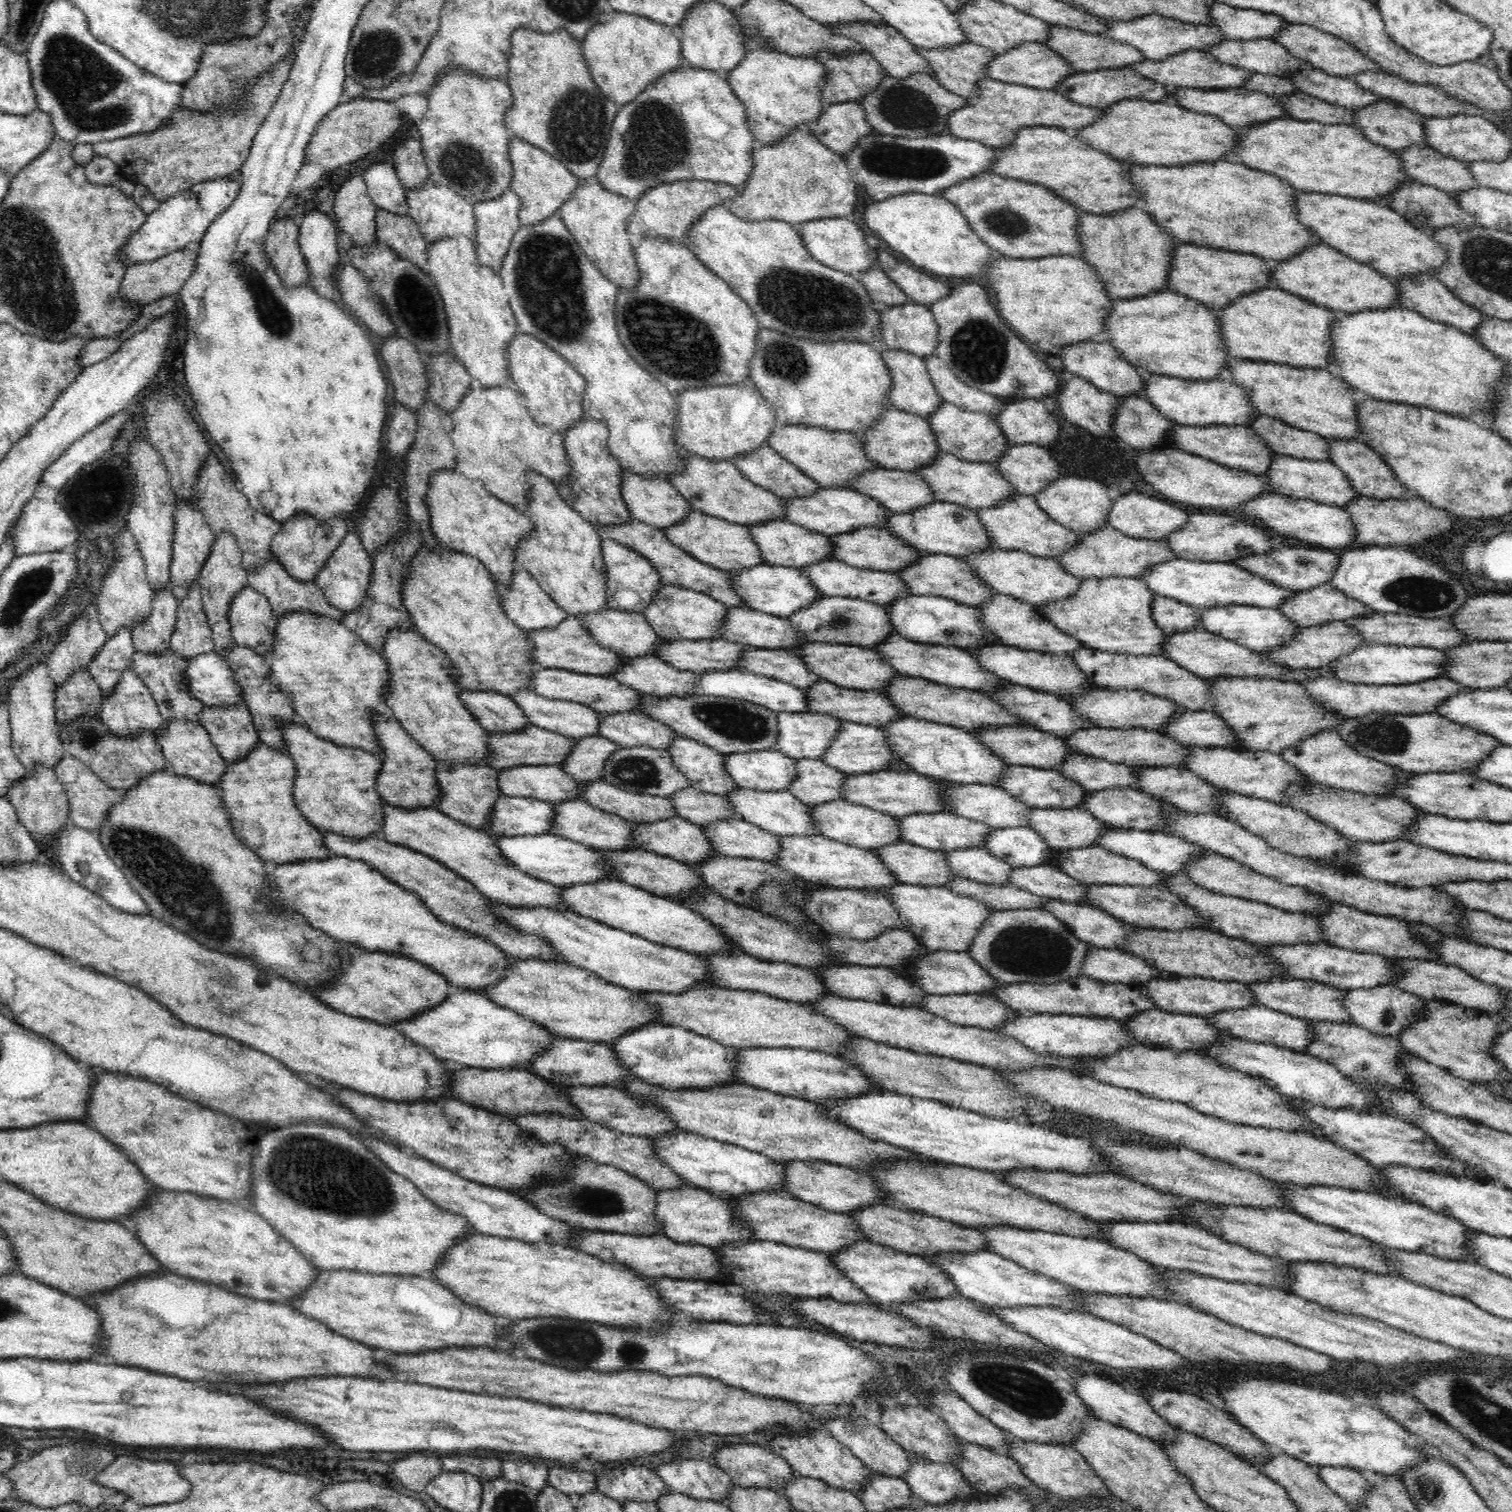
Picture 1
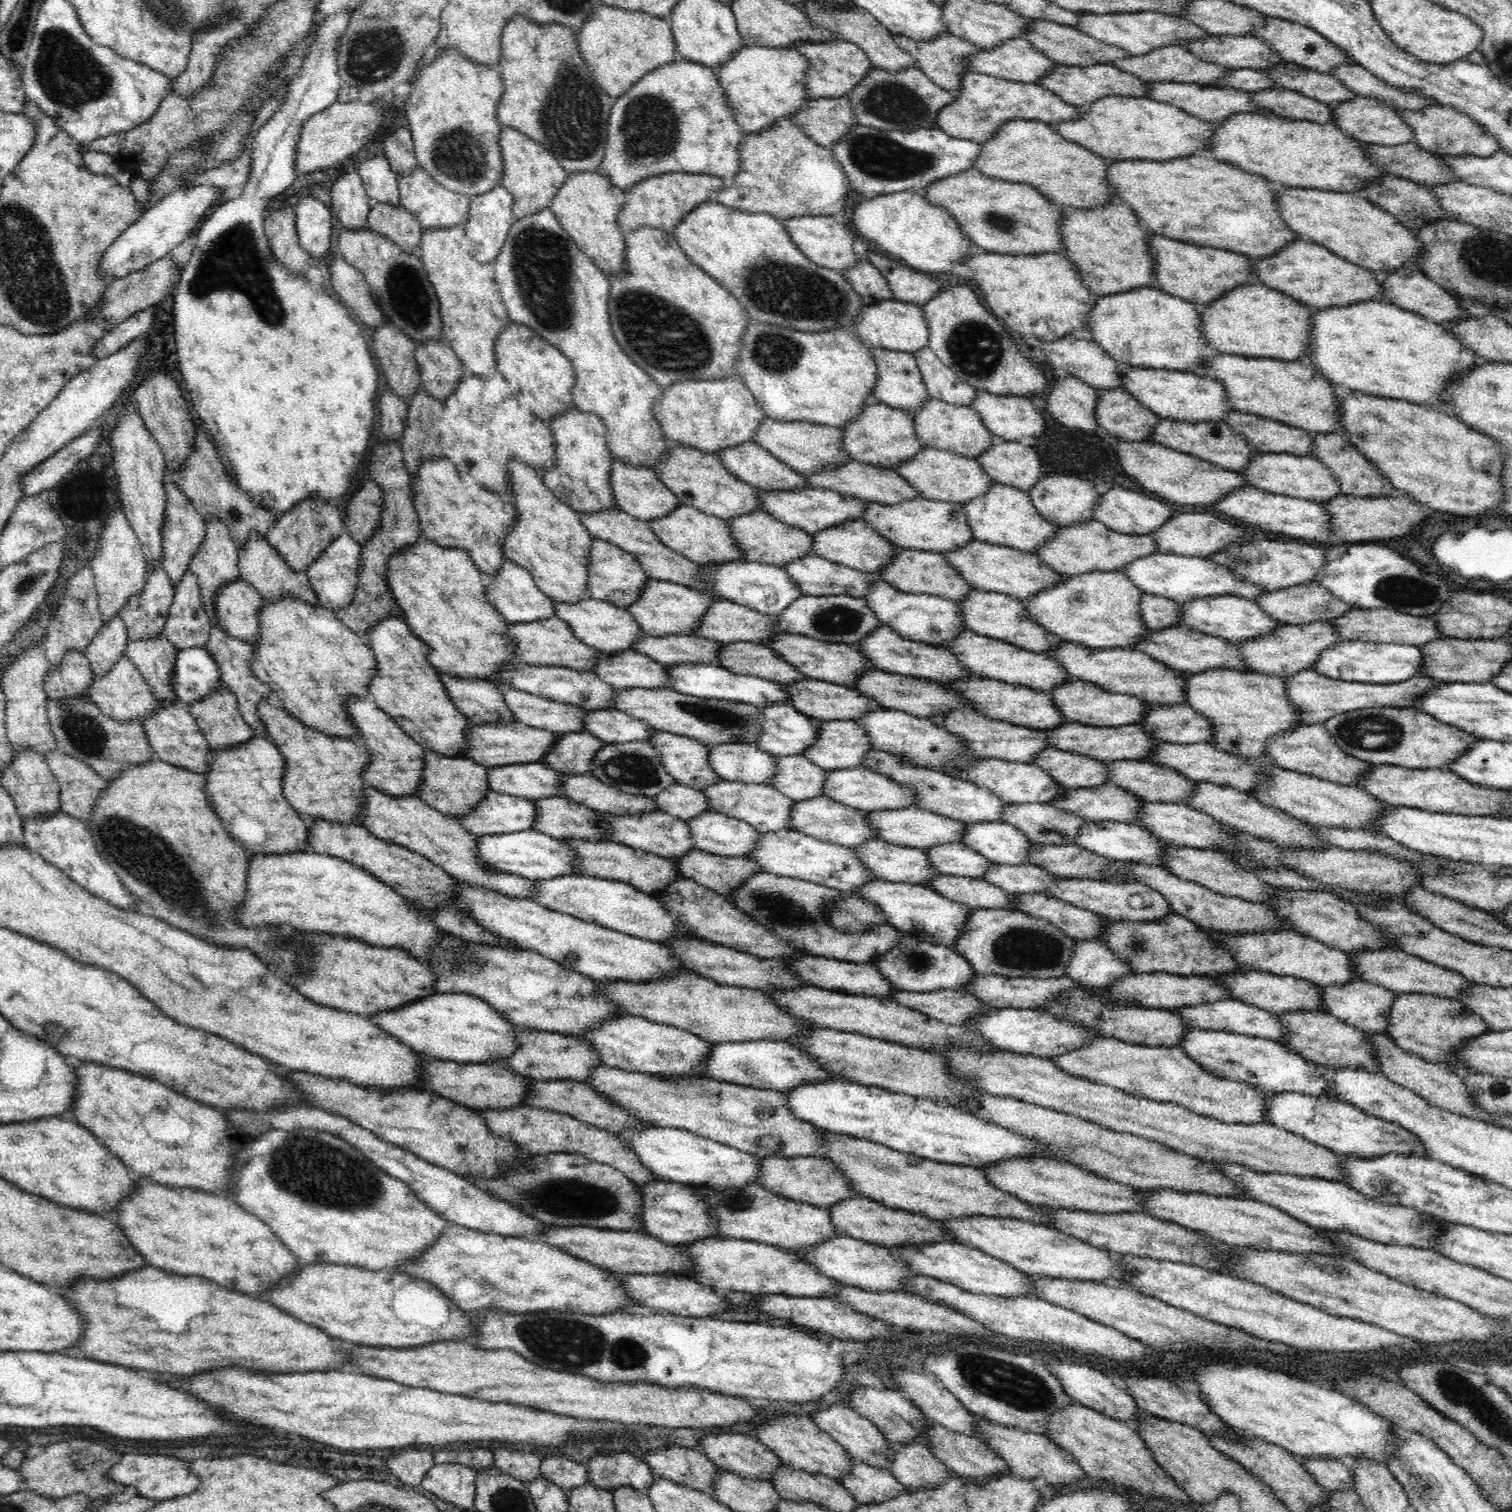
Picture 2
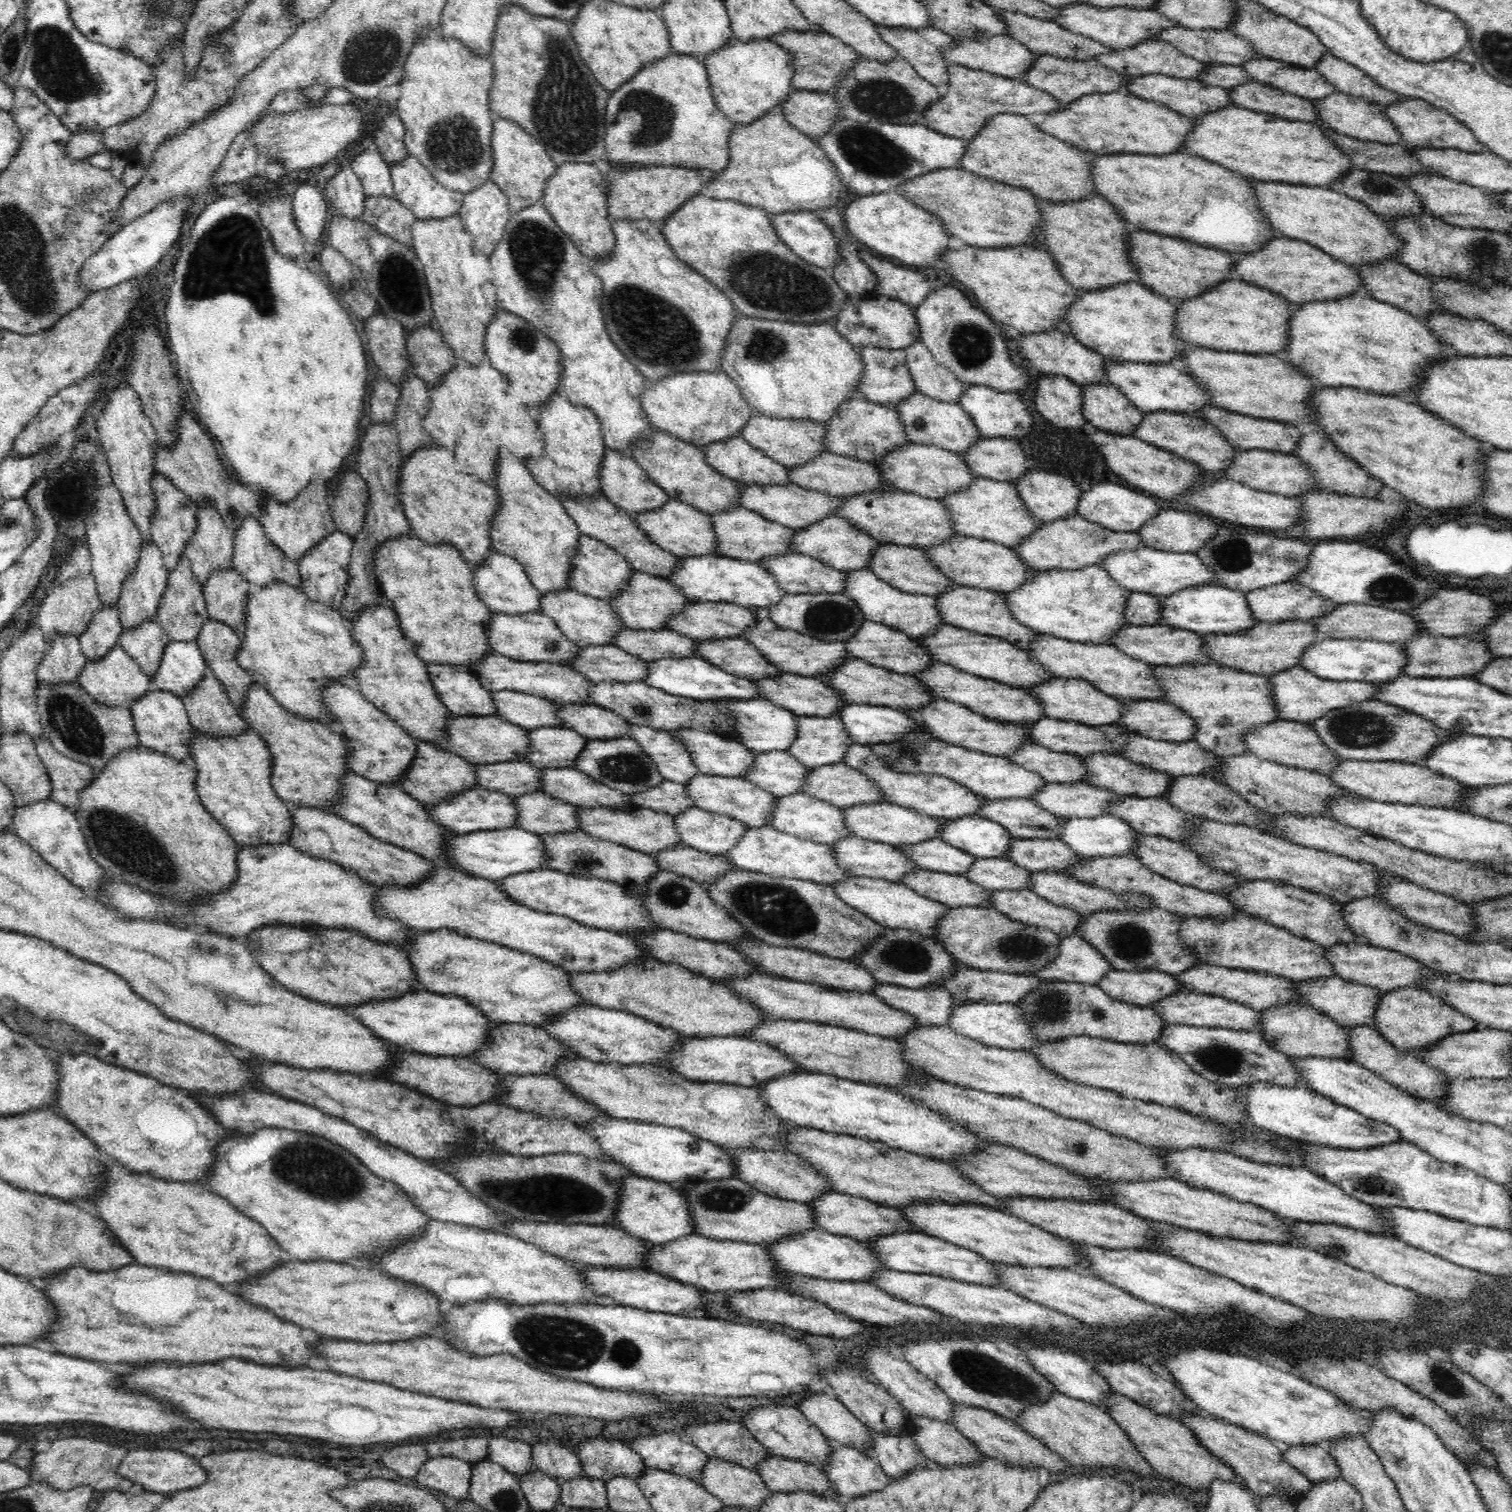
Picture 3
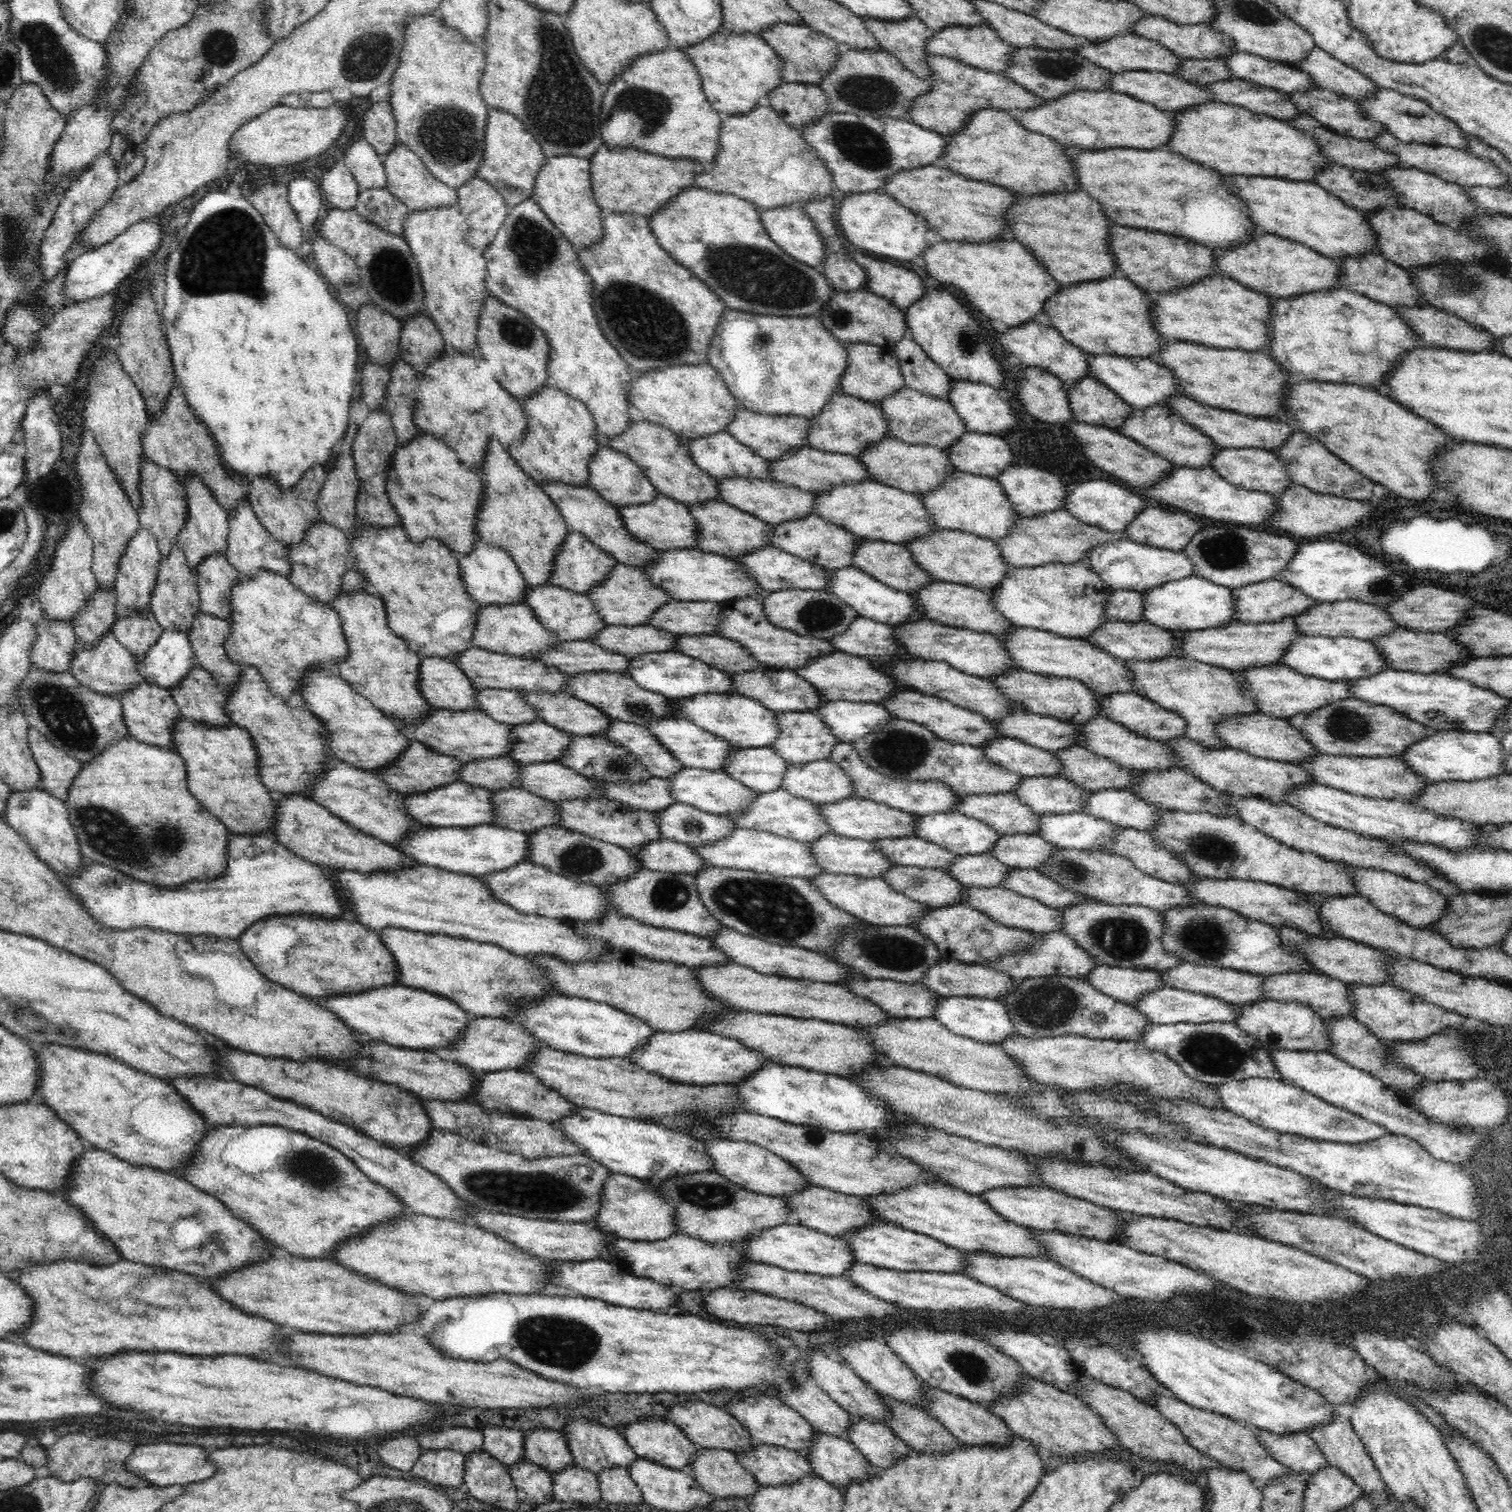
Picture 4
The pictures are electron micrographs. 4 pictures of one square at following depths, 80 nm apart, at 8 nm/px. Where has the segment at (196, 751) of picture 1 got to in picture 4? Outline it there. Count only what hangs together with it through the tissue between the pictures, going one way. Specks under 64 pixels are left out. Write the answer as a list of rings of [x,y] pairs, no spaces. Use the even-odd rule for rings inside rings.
[[[142,681],[135,687],[130,687],[127,691],[120,693],[117,699],[122,705],[123,721],[130,736],[140,742],[175,750],[173,724],[182,716],[176,701],[171,697],[167,688]]]

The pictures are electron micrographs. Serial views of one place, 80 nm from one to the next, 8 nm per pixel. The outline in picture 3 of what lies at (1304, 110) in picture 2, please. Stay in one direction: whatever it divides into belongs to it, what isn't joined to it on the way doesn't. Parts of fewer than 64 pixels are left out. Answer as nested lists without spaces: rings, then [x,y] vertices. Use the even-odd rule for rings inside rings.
[[[1248,81],[1246,84],[1227,89],[1231,102],[1236,106],[1274,114],[1290,121],[1313,123],[1321,118],[1310,99],[1265,85],[1263,82]]]

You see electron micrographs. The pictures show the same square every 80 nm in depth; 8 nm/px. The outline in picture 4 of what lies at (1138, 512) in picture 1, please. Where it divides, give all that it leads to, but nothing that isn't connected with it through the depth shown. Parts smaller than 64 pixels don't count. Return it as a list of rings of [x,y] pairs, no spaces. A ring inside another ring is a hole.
[[[1086,480],[1072,490],[1067,490],[1064,509],[1086,525],[1096,526],[1108,532],[1123,531],[1126,525],[1146,510],[1146,501],[1130,490],[1104,480]]]

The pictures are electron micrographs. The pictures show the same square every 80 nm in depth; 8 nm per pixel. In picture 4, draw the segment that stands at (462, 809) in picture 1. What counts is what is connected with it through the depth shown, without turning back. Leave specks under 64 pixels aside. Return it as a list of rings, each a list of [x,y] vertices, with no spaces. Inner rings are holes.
[[[414,740],[408,743],[406,750],[403,750],[403,753],[395,761],[376,769],[373,774],[394,790],[405,795],[406,793],[421,793],[432,790],[434,787],[461,781],[459,770],[462,765],[463,763],[457,758],[434,752],[425,744]]]

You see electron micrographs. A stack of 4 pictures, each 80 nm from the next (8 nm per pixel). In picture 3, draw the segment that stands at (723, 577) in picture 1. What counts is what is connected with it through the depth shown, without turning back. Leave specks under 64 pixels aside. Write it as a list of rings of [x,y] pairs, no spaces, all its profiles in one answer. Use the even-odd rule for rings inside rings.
[[[592,496],[588,500],[585,498],[559,498],[559,500],[574,524],[581,530],[582,535],[597,538],[606,546],[618,551],[630,563],[634,571],[660,578],[666,578],[673,573],[679,561],[677,560],[678,556],[654,544],[647,533],[638,527],[638,523],[634,523],[631,514],[617,508],[605,496]]]

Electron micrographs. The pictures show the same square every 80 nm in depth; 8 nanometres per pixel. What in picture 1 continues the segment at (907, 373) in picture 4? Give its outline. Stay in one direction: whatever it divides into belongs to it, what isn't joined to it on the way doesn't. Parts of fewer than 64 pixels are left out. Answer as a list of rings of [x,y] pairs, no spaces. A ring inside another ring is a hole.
[[[930,355],[923,359],[928,368],[930,381],[934,383],[938,396],[944,401],[964,410],[982,412],[990,416],[1000,414],[1004,410],[1007,400],[964,384],[938,355]]]

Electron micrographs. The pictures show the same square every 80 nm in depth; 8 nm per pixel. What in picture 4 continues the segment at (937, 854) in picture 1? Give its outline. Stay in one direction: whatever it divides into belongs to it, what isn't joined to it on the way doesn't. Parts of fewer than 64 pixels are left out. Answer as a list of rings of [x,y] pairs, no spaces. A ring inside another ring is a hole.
[[[829,833],[821,834],[816,842],[808,843],[822,871],[848,874],[863,878],[881,878],[894,863],[880,853],[872,842]]]

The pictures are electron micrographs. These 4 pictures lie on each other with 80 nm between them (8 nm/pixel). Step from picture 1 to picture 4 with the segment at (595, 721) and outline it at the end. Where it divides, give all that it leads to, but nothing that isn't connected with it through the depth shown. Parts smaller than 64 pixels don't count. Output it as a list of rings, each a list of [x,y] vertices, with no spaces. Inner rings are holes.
[[[477,689],[475,701],[482,712],[507,725],[542,721],[516,689]]]

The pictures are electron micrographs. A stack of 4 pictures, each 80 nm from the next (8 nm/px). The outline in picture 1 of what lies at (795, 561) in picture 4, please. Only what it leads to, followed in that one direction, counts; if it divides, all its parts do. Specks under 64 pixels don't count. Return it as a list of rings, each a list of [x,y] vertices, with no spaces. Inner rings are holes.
[[[822,559],[814,564],[800,567],[799,571],[809,579],[824,597],[843,596],[874,602],[880,606],[891,605],[892,601],[912,595],[905,582],[892,571],[873,571],[850,566],[836,559]]]

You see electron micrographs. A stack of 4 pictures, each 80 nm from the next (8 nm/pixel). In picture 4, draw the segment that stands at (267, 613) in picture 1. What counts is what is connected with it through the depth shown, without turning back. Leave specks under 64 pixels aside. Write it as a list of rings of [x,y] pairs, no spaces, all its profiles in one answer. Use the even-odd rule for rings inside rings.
[[[222,554],[208,556],[191,571],[197,584],[201,612],[229,620],[231,586],[242,581],[241,572]]]

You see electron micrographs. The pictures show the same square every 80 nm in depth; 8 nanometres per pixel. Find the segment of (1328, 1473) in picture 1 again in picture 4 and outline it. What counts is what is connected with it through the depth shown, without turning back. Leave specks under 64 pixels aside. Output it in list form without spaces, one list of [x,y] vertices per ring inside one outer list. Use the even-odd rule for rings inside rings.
[[[1259,1429],[1256,1438],[1268,1456],[1294,1472],[1301,1474],[1306,1472],[1307,1475],[1312,1475],[1328,1466],[1326,1457],[1318,1448],[1316,1441],[1302,1431],[1278,1435],[1266,1429]]]

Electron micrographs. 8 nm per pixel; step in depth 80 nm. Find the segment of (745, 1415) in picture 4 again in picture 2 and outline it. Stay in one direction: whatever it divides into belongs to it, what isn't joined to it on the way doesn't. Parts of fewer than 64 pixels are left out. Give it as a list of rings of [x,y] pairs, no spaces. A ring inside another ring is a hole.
[[[794,1413],[780,1414],[780,1416],[774,1416],[774,1419],[756,1422],[754,1430],[757,1439],[770,1448],[784,1465],[791,1468],[824,1474],[836,1482],[840,1482],[841,1476],[852,1468],[852,1458],[847,1450],[808,1416]]]

